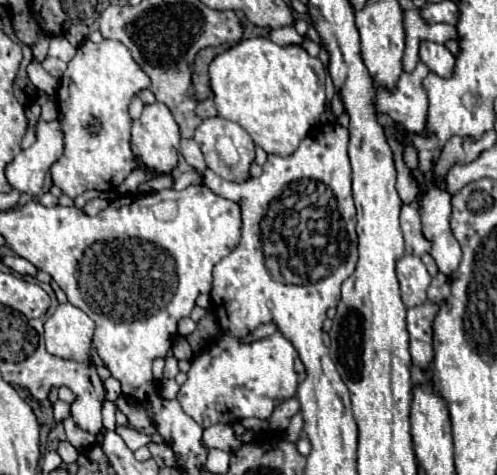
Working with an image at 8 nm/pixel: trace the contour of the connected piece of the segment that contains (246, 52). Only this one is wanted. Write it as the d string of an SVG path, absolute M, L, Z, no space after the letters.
M252 38L240 40L236 46L218 54L210 68L210 88L214 94L214 104L218 116L240 124L256 146L264 148L268 154L290 156L300 144L302 138L316 128L320 116L326 108L326 90L324 90L324 66L318 58L308 56L308 52L300 46L278 46L268 38Z

